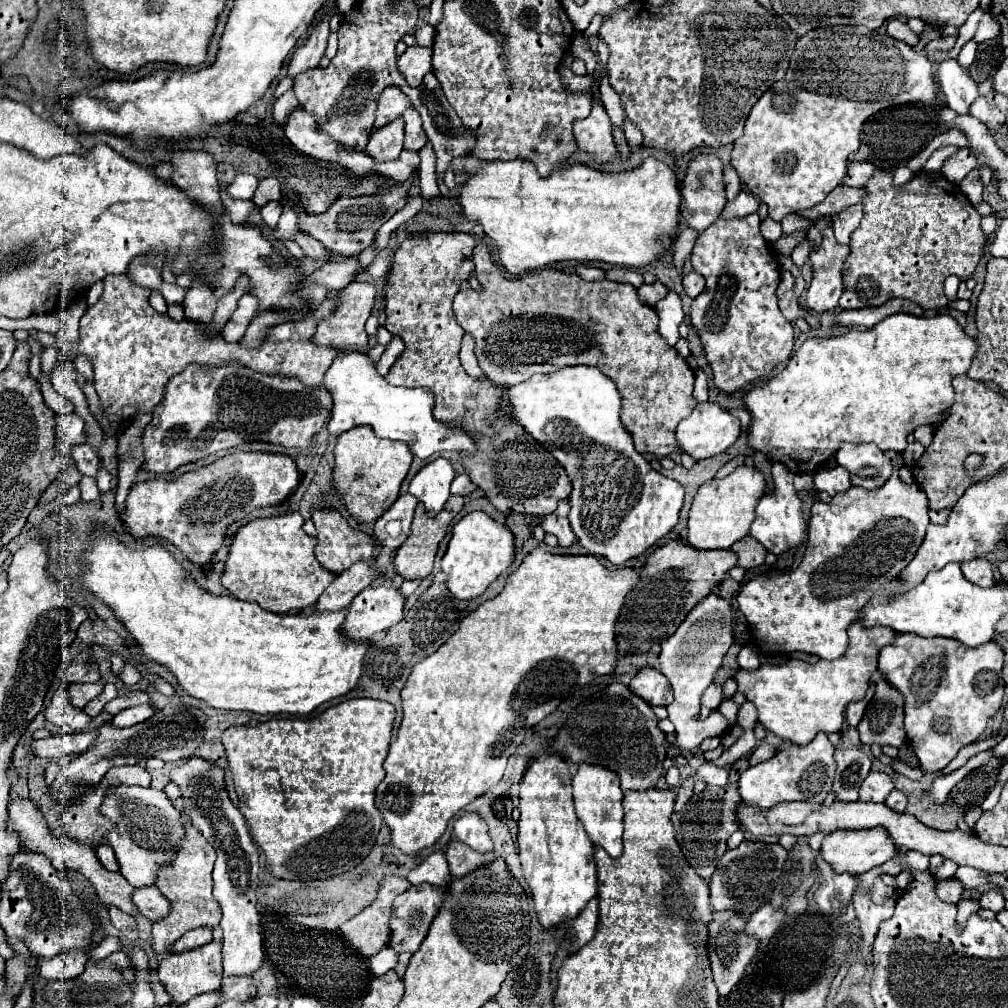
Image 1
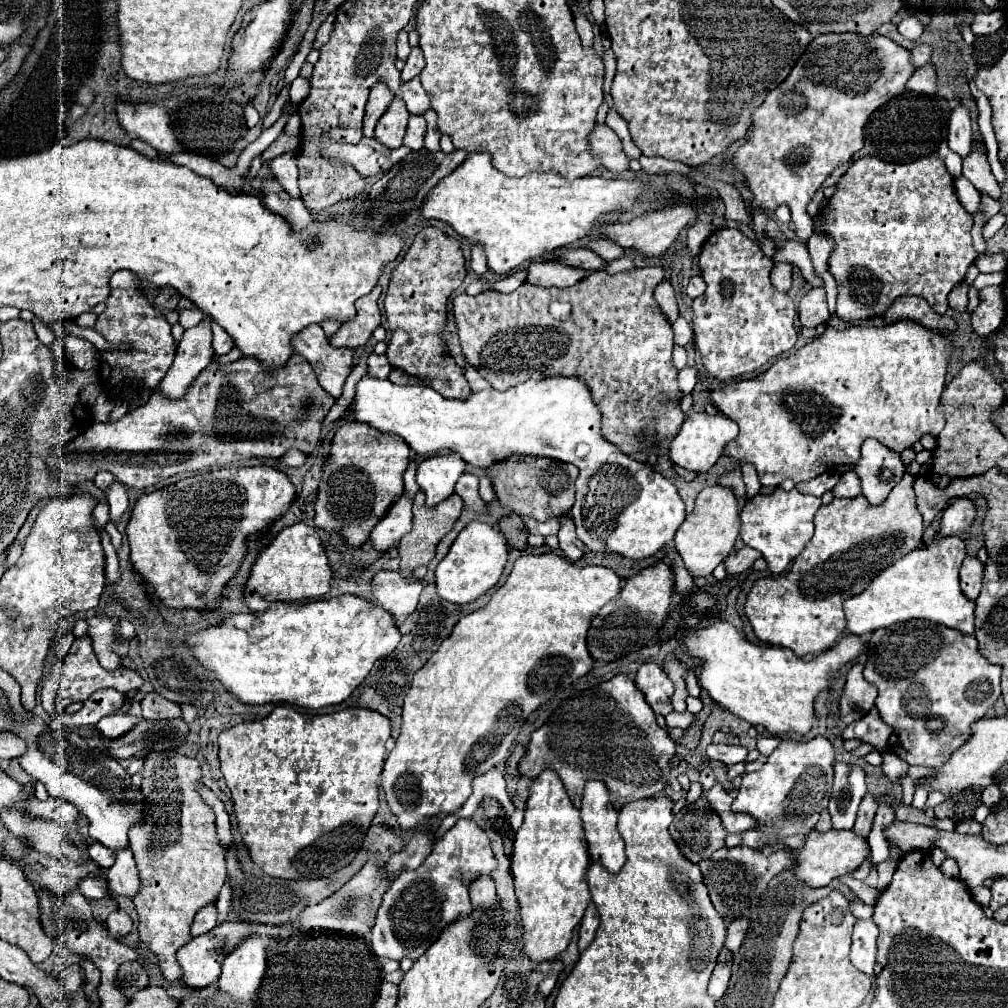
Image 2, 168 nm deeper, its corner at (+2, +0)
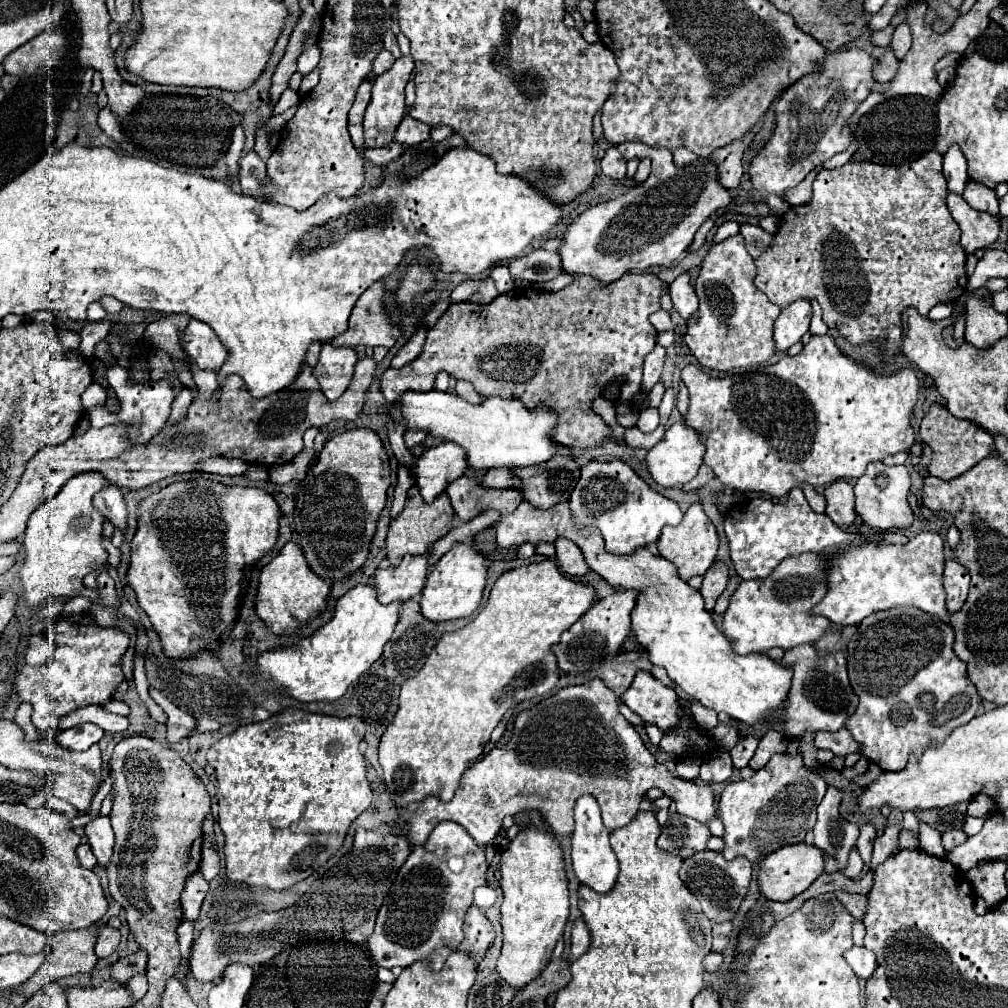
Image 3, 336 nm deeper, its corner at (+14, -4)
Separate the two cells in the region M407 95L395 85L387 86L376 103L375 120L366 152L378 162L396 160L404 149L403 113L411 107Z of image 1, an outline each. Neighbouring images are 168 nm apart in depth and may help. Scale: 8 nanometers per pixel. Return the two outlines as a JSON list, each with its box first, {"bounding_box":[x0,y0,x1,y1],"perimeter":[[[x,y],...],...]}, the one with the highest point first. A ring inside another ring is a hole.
[{"bounding_box":[373,86,412,130],"perimeter":[[[387,86],[379,95],[376,103],[373,129],[377,130],[392,122],[396,117],[402,117],[403,113],[412,105],[409,99],[399,87]]]},{"bounding_box":[366,117,405,162],"perimeter":[[[396,117],[386,126],[372,129],[366,152],[378,162],[396,160],[404,149],[405,121],[403,117]]]}]

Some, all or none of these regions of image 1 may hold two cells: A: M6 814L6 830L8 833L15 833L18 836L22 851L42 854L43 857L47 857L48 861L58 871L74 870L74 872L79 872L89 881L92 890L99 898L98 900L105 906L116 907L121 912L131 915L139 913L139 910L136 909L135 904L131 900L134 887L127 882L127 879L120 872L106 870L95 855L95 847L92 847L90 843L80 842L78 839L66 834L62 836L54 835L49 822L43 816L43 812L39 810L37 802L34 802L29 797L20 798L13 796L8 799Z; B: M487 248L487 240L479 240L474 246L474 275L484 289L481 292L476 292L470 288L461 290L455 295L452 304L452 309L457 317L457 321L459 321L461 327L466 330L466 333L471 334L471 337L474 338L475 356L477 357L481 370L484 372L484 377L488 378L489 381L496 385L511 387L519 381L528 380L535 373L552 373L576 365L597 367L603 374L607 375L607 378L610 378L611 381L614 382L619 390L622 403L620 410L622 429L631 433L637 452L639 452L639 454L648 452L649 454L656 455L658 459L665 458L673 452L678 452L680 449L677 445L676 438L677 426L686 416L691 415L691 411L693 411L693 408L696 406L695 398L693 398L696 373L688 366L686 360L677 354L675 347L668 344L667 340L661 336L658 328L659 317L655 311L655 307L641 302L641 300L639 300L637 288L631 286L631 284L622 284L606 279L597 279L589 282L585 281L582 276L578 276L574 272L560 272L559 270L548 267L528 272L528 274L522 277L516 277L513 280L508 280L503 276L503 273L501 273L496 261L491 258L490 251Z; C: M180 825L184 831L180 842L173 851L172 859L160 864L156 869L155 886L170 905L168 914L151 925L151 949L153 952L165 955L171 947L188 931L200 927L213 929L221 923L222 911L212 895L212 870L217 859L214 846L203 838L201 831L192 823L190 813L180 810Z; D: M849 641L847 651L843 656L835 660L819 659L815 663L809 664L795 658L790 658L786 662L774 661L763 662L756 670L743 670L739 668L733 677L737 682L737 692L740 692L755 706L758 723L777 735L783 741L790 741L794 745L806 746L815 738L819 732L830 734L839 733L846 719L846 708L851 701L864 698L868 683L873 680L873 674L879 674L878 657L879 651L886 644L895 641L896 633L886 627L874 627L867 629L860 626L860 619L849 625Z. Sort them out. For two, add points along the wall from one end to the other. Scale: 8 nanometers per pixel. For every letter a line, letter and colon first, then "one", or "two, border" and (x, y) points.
A: one
B: one
C: one
D: one

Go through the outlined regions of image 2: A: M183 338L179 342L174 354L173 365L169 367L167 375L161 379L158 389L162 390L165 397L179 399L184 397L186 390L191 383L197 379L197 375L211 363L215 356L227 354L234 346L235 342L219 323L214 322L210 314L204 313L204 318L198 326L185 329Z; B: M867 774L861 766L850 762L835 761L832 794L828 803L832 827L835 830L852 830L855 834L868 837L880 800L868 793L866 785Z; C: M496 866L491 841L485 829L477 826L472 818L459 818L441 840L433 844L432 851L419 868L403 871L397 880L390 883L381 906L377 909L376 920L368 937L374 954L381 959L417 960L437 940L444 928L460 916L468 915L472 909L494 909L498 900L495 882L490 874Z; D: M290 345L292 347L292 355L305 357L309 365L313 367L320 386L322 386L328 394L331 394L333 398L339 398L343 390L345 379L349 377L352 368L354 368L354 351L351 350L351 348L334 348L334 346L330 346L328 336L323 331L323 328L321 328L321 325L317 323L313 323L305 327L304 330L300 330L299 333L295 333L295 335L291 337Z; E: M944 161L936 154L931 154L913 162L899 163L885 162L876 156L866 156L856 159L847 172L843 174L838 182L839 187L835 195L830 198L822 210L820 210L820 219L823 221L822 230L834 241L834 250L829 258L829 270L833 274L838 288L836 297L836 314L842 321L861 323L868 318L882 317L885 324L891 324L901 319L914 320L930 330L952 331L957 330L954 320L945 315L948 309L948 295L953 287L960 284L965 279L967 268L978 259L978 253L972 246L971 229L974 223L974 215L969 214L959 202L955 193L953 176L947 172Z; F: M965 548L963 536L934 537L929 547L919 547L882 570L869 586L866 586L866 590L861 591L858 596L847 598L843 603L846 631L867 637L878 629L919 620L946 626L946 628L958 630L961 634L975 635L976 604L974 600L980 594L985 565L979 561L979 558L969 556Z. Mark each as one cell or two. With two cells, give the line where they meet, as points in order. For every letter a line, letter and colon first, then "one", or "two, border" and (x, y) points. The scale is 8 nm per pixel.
A: two, border (213, 320), (210, 326), (212, 334), (211, 346), (215, 355)
B: two, border (867, 792), (859, 802), (853, 828)
C: two, border (489, 875), (483, 874), (474, 877), (467, 884), (468, 897), (472, 908)
D: one
E: two, border (944, 315), (934, 311), (919, 295), (906, 294), (897, 297), (882, 312), (882, 316)
F: two, border (967, 554), (962, 559), (960, 565), (958, 575), (959, 586), (962, 593), (973, 601)

